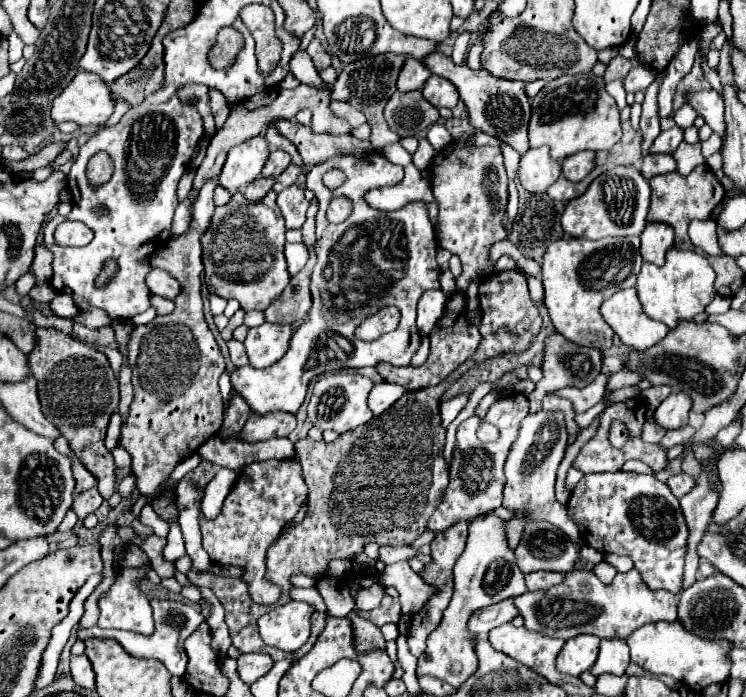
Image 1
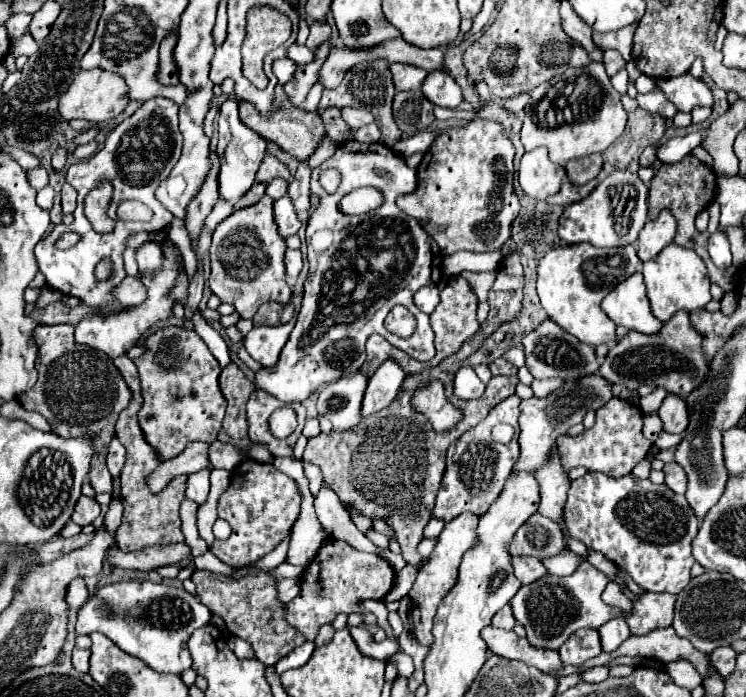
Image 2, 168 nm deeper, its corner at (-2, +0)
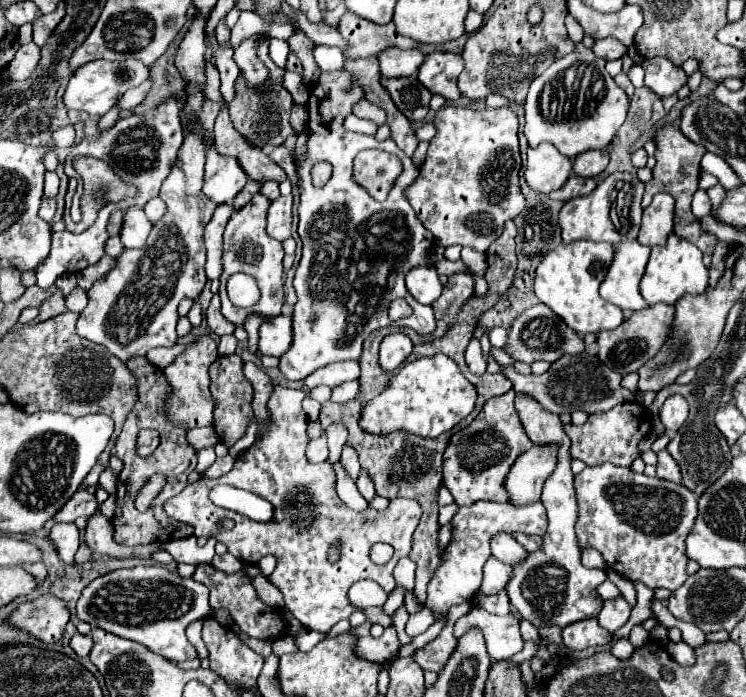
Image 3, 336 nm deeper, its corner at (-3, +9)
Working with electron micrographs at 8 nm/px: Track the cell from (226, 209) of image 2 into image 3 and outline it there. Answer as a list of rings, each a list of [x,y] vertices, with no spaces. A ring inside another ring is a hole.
[[[219,205],[213,213],[213,219],[205,227],[205,247],[207,247],[207,277],[217,279],[221,275],[221,255],[223,255],[223,231],[229,215],[233,213],[233,205]]]

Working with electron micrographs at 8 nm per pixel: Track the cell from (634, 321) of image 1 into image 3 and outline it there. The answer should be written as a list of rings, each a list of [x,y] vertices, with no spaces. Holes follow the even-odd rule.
[[[637,241],[615,245],[615,259],[607,269],[607,275],[601,283],[601,297],[621,309],[639,311],[647,303],[639,293],[639,281],[645,273],[651,247],[639,245]]]

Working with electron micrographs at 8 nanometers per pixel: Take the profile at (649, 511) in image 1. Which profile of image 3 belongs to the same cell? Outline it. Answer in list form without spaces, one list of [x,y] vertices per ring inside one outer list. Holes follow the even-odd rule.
[[[603,463],[585,467],[575,475],[579,519],[575,535],[579,549],[597,549],[605,563],[629,581],[641,581],[651,589],[679,589],[685,583],[685,537],[697,517],[697,497],[691,489],[633,473],[627,467]]]

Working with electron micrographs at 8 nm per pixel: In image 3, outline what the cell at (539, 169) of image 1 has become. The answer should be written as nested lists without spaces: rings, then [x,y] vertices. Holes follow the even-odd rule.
[[[541,143],[539,147],[527,151],[525,181],[539,193],[551,193],[563,187],[571,173],[571,167],[571,159],[561,155],[555,145]]]

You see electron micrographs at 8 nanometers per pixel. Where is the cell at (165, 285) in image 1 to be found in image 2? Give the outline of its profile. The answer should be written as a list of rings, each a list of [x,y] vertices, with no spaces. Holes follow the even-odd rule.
[[[148,242],[136,252],[136,260],[140,266],[140,272],[158,272],[162,270],[162,250],[156,242]]]

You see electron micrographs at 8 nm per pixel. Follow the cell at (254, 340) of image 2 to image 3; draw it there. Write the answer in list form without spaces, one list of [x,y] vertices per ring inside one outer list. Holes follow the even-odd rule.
[[[279,315],[275,319],[269,319],[259,327],[259,353],[281,357],[283,353],[289,351],[291,339],[293,339],[291,317]]]

